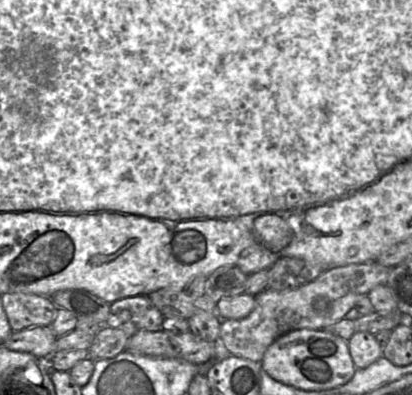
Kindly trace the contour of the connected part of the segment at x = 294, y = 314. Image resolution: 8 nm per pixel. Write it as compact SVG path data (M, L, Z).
M377 262L349 264L327 270L313 281L294 289L281 291L265 289L255 295L255 305L248 316L242 319L221 320L220 346L233 356L261 362L269 345L278 337L298 329L322 330L344 318L346 313L354 308L359 296L367 295L377 285L386 285L391 269Z

